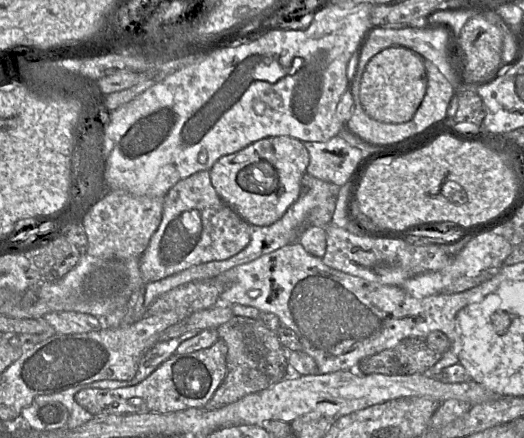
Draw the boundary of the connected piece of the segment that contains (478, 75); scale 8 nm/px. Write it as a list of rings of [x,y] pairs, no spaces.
[[[476,16],[466,22],[458,39],[464,56],[466,85],[491,81],[500,73],[503,33],[498,26]]]

